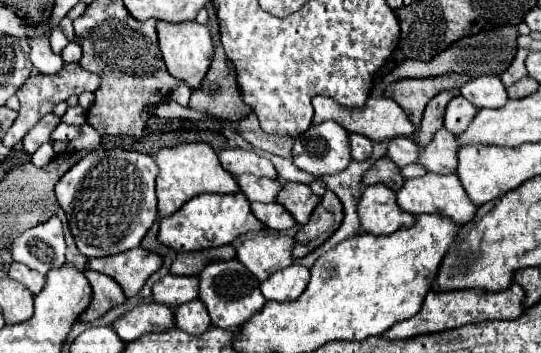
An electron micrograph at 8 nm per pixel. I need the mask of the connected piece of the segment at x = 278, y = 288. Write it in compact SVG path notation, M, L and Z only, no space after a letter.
M293 263L281 271L275 271L267 281L261 283L261 293L267 301L293 301L309 283L309 269Z

